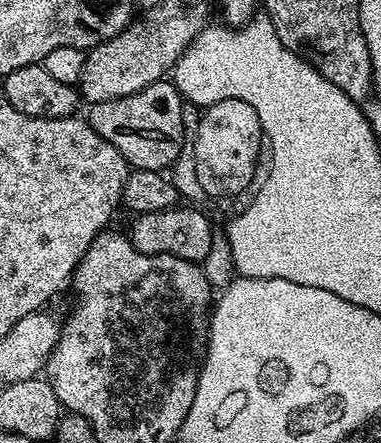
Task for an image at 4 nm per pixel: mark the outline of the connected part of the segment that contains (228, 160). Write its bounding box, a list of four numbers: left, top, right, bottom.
[191,99,262,199]

